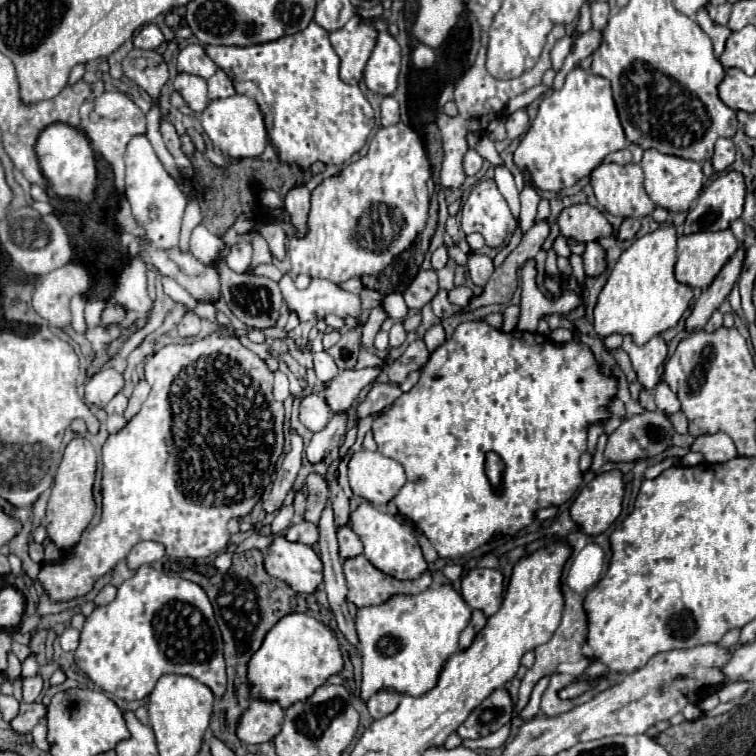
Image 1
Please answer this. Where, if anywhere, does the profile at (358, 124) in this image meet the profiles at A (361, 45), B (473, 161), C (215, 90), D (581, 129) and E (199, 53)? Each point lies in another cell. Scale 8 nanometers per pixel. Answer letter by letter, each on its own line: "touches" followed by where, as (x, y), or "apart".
A: touches (339, 64)
B: apart
C: touches (230, 78)
D: apart
E: touches (210, 57)

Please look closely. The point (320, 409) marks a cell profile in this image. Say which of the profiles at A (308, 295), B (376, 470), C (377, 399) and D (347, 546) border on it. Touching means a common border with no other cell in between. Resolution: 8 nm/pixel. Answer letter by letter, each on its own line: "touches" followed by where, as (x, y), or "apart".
A: apart
B: apart
C: apart
D: apart

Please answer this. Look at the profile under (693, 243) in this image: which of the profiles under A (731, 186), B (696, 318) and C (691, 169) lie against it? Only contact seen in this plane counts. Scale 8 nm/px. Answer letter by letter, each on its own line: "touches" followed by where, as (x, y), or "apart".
A: touches (704, 230)
B: touches (721, 268)
C: apart

